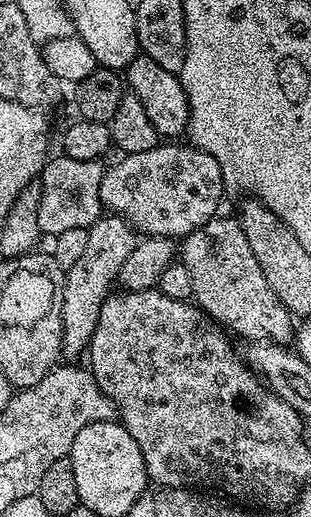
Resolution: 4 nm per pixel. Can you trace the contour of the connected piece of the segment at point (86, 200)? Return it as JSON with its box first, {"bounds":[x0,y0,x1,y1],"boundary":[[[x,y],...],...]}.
{"bounds":[40,156,104,238],"boundary":[[[55,156],[55,160],[47,159],[40,173],[40,230],[50,238],[64,234],[64,230],[89,228],[104,212],[100,196],[103,165],[97,160],[76,162],[76,158]]]}

